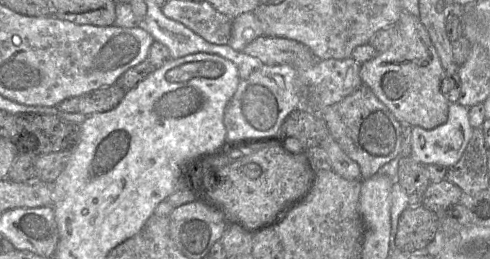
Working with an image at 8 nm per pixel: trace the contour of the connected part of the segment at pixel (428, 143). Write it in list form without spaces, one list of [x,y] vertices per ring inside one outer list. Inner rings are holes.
[[[450,103],[447,121],[441,126],[431,130],[412,127],[410,156],[424,166],[435,164],[448,169],[454,166],[462,157],[472,137],[473,130],[469,123],[469,108],[458,103]]]

